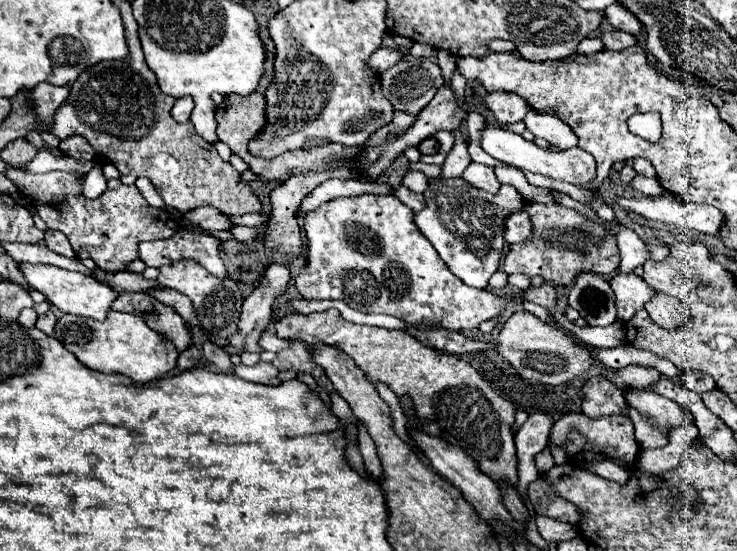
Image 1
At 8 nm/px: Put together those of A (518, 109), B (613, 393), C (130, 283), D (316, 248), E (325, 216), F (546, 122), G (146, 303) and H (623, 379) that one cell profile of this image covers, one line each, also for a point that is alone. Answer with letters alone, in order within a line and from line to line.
A
B
C
D E
F
G
H

